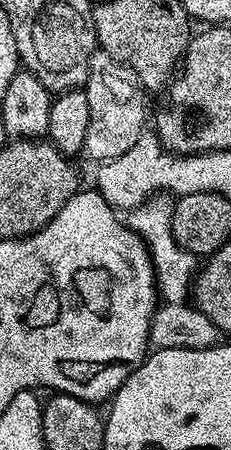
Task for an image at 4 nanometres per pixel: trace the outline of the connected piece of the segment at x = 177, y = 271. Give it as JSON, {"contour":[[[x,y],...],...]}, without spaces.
{"contour":[[[164,193],[157,194],[145,203],[129,210],[126,222],[148,247],[152,267],[156,273],[156,286],[159,298],[165,303],[180,304],[187,302],[191,285],[198,271],[198,259],[184,247],[178,245],[173,235],[173,200]]]}

